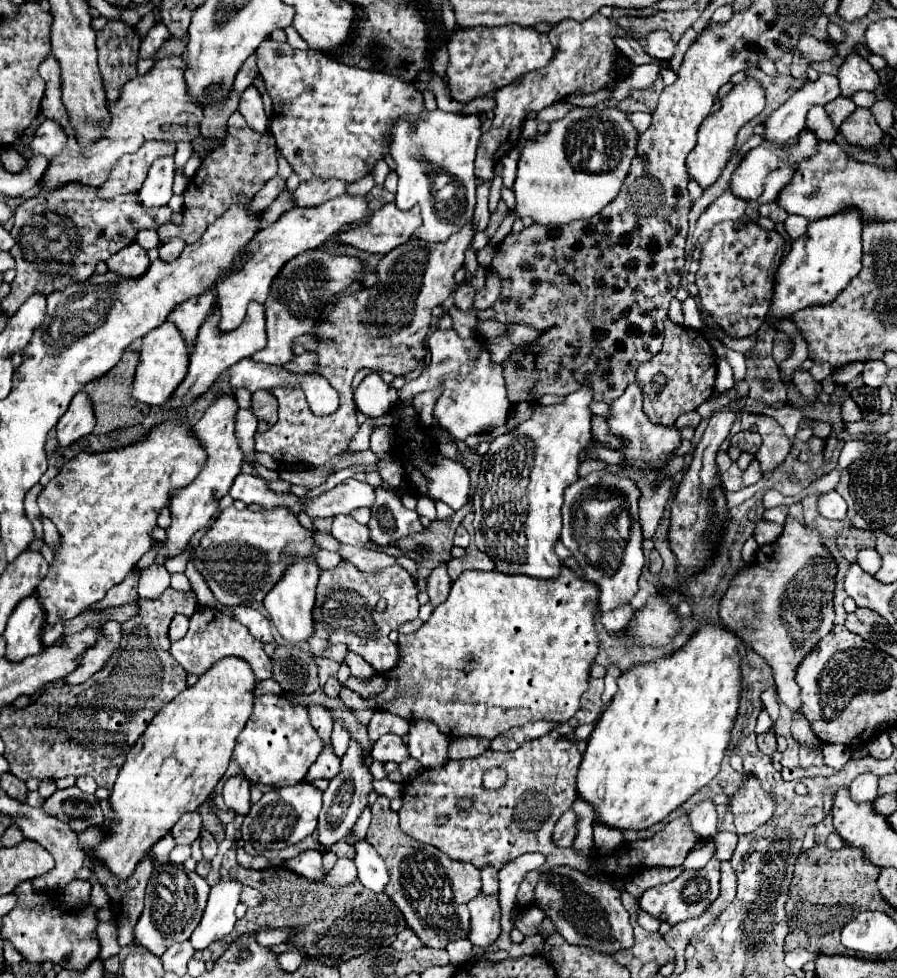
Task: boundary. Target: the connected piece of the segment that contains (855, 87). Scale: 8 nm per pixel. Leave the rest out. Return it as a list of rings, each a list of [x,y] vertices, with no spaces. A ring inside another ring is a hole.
[[[856,51],[846,55],[836,77],[840,81],[842,95],[846,95],[846,97],[852,97],[856,91],[874,91],[880,85],[878,73]]]

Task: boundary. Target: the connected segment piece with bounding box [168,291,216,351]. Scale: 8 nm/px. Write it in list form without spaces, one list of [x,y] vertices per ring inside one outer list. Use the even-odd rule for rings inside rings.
[[[212,291],[202,293],[200,297],[192,297],[188,301],[184,301],[182,305],[178,305],[170,315],[168,321],[176,325],[176,329],[182,333],[186,347],[192,351],[192,345],[196,343],[196,333],[200,331],[200,325],[204,323],[204,319],[208,317],[208,313],[212,311],[216,297]]]

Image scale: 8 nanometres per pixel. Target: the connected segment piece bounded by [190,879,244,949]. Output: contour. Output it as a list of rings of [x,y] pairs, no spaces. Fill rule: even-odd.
[[[236,879],[218,881],[216,885],[212,885],[202,921],[198,923],[190,937],[194,949],[206,949],[212,941],[226,937],[234,929],[236,923],[234,909],[240,903],[242,887],[244,885],[240,885],[240,881]]]

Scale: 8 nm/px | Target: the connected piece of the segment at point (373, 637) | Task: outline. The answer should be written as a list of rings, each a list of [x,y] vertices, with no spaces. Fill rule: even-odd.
[[[340,561],[338,567],[320,573],[318,591],[316,591],[316,607],[314,607],[314,623],[316,633],[310,643],[310,651],[314,657],[322,657],[322,653],[336,643],[346,643],[350,651],[358,653],[366,663],[370,663],[378,673],[386,673],[398,665],[398,645],[390,641],[390,631],[398,629],[406,621],[414,621],[418,617],[420,603],[416,599],[418,589],[416,581],[410,577],[406,569],[400,565],[392,565],[382,573],[362,573],[352,563]],[[378,599],[388,601],[388,609],[384,613],[376,613],[374,605]]]

